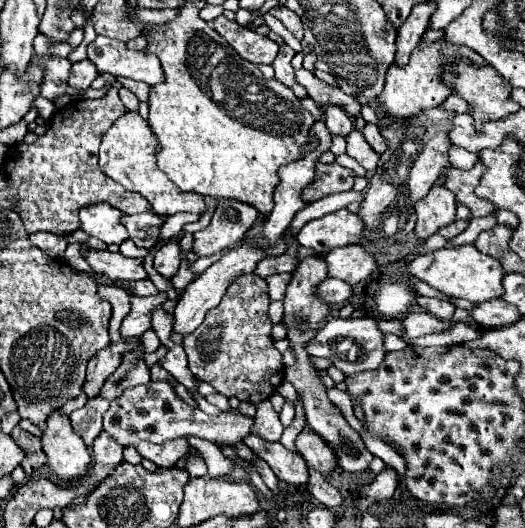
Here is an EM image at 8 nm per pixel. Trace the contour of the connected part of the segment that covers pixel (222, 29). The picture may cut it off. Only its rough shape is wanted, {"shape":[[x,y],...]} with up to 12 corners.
{"shape":[[225,16],[213,26],[253,64],[271,64],[275,42]]}

